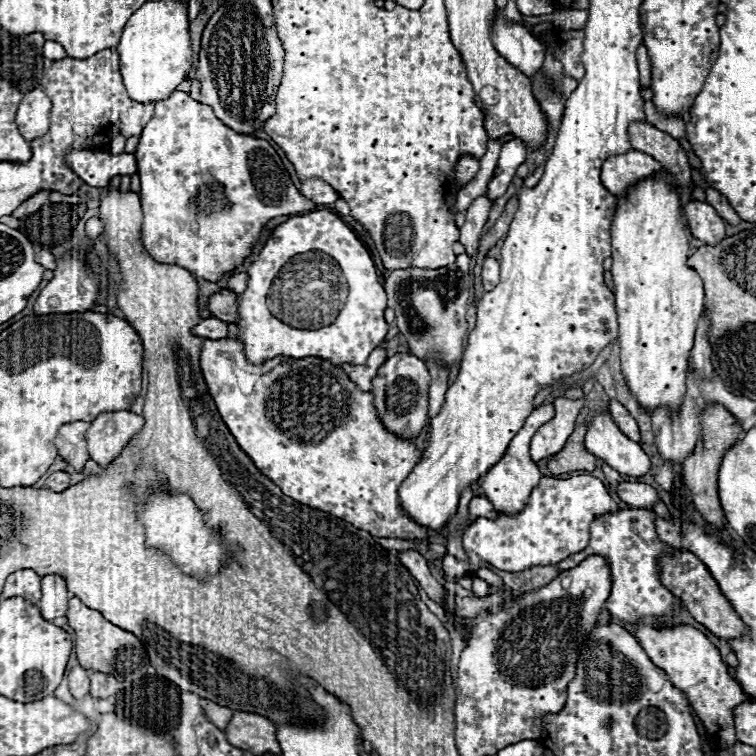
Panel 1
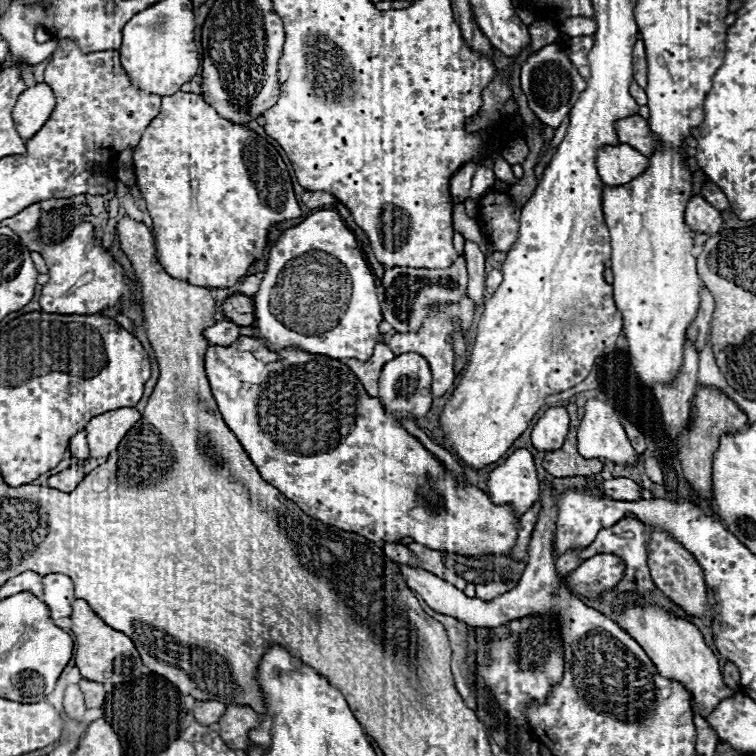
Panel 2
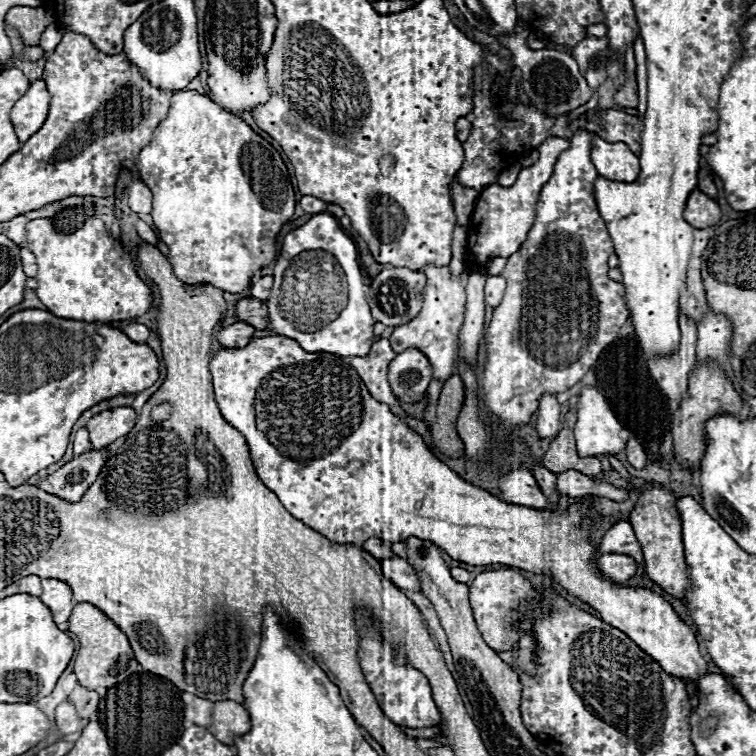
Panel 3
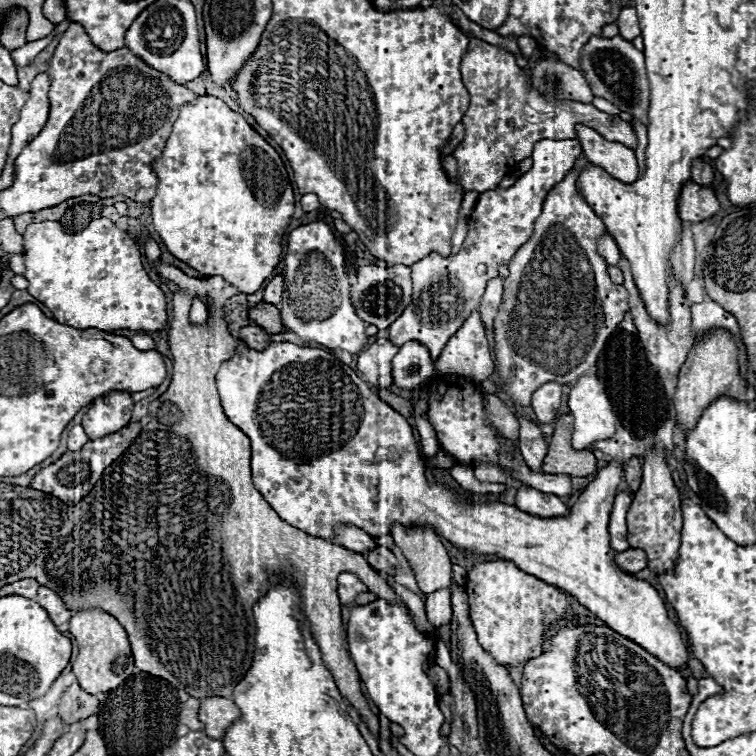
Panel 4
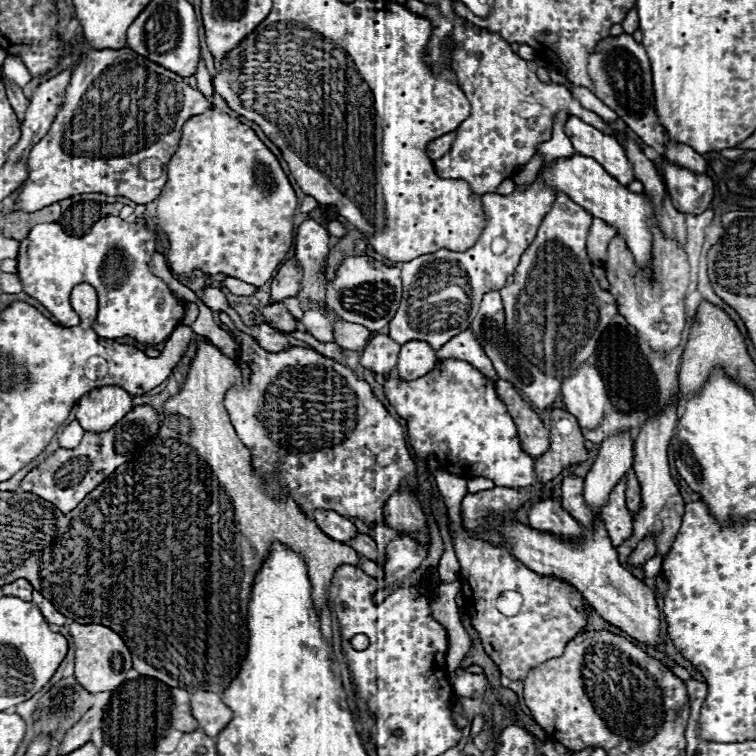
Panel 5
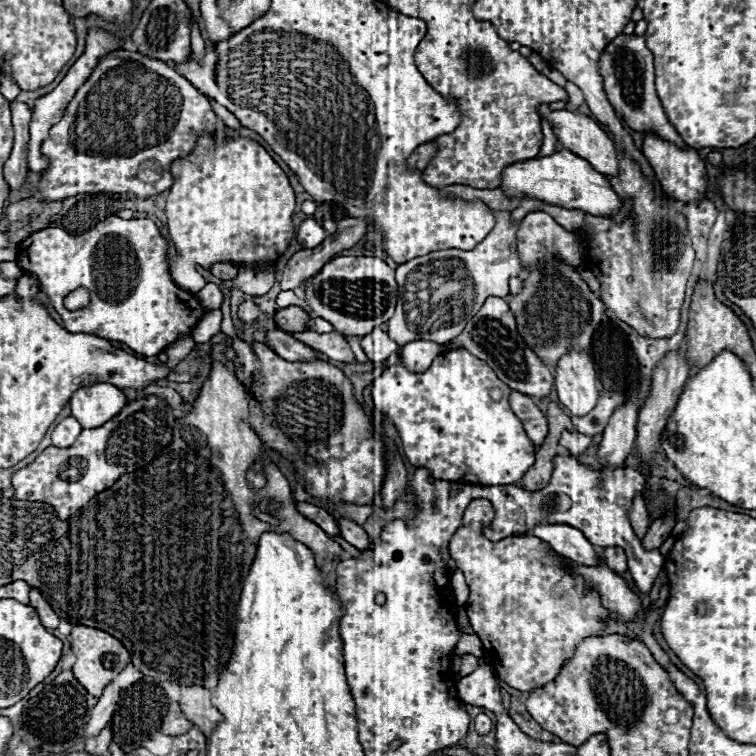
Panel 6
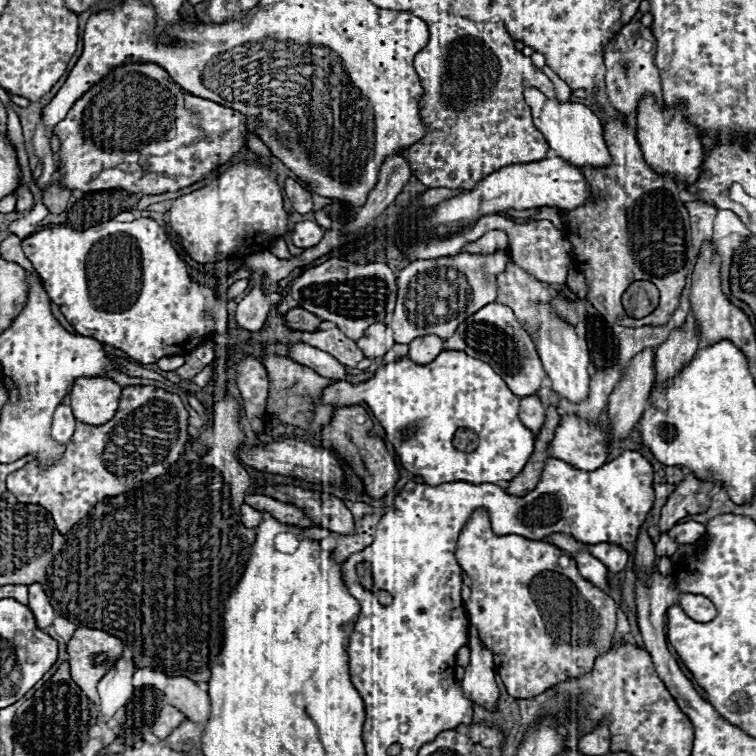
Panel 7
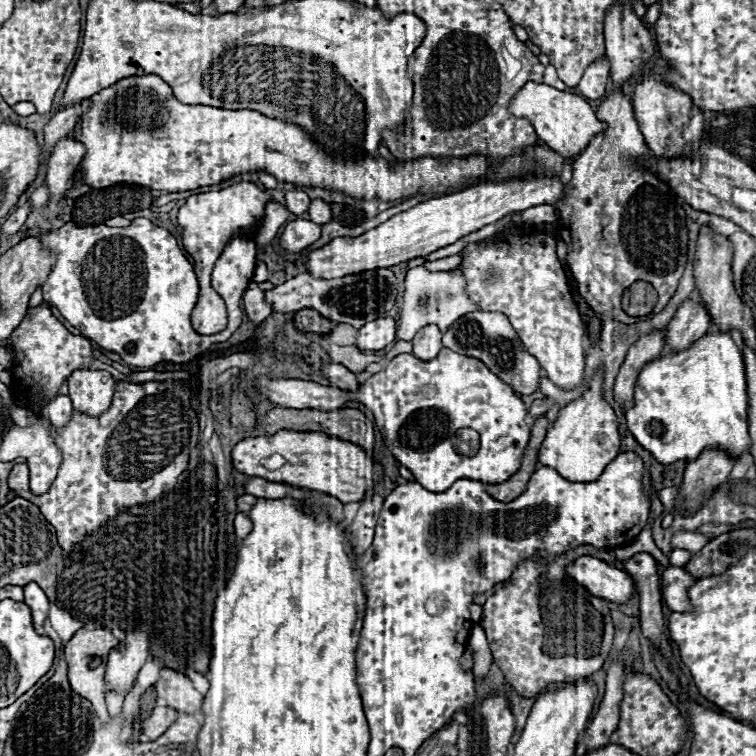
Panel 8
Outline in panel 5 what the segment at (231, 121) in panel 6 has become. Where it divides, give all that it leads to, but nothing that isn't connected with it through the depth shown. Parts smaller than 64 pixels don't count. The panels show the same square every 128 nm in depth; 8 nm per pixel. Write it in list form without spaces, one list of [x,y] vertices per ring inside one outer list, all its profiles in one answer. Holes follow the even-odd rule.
[[[200,58],[198,62],[198,72],[196,72],[196,80],[198,80],[198,90],[204,94],[204,96],[212,96],[212,76],[208,74],[206,66],[204,66],[204,60]]]

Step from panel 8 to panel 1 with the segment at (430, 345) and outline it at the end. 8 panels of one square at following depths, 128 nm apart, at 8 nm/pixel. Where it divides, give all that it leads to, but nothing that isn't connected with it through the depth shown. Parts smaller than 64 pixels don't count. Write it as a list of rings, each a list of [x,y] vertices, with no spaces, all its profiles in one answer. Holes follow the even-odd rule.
[[[394,354],[380,368],[378,376],[384,378],[384,410],[380,410],[380,420],[388,432],[402,440],[414,440],[428,420],[428,368],[412,354]]]

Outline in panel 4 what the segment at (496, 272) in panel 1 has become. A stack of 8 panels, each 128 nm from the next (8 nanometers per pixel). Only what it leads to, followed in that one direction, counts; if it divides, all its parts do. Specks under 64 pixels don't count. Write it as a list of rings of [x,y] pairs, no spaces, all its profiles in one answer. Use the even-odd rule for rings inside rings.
[[[492,278],[488,280],[488,286],[486,286],[486,292],[482,296],[482,302],[480,302],[480,316],[482,316],[482,322],[486,326],[486,330],[492,334],[492,322],[496,318],[496,312],[498,312],[498,306],[502,302],[502,284],[504,284],[504,278]]]

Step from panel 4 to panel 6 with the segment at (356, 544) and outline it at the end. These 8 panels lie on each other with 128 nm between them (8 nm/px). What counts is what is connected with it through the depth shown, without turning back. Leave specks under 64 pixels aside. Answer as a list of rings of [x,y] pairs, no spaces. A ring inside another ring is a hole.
[[[298,502],[296,508],[298,508],[298,512],[304,514],[308,520],[312,520],[314,524],[318,524],[328,536],[338,536],[338,534],[340,534],[338,522],[336,522],[336,518],[334,518],[328,510],[318,508],[318,506],[314,506],[314,504],[308,504],[308,502]]]

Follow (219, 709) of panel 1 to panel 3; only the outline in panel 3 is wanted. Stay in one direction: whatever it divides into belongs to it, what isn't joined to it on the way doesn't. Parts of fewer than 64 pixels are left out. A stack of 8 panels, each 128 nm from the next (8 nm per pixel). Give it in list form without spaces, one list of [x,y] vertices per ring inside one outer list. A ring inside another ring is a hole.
[[[194,698],[194,702],[188,704],[184,710],[184,718],[198,726],[208,726],[212,722],[212,710],[214,710],[214,704],[210,700]]]

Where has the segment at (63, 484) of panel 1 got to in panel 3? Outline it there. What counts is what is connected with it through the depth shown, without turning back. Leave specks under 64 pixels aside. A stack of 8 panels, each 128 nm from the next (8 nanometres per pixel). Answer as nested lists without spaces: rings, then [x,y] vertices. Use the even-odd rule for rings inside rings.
[[[90,450],[88,454],[76,456],[74,460],[66,462],[58,472],[44,478],[38,486],[50,494],[56,494],[58,498],[76,502],[96,480],[96,474],[106,462],[106,454],[106,450]]]

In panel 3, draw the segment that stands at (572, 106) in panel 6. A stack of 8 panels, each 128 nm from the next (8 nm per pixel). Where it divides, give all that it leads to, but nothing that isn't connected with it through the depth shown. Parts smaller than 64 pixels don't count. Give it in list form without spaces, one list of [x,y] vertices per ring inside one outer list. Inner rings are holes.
[[[548,138],[544,144],[538,146],[540,158],[536,164],[522,168],[518,180],[510,188],[502,188],[498,184],[486,186],[480,192],[480,198],[476,202],[476,210],[472,214],[472,224],[468,224],[470,230],[470,242],[468,242],[468,264],[470,266],[486,266],[488,258],[500,256],[500,258],[510,258],[524,242],[528,230],[532,228],[532,222],[536,218],[536,198],[552,176],[556,158],[560,156],[562,150],[568,148],[566,138]],[[424,266],[424,274],[428,276],[428,286],[424,288],[424,304],[420,314],[404,324],[394,328],[390,336],[392,350],[402,352],[406,348],[416,348],[426,354],[434,368],[434,380],[448,380],[452,374],[456,374],[456,354],[460,348],[460,330],[464,324],[464,308],[466,308],[466,280],[470,274],[470,268],[460,276],[454,278],[448,274],[448,268],[436,268],[436,266]]]

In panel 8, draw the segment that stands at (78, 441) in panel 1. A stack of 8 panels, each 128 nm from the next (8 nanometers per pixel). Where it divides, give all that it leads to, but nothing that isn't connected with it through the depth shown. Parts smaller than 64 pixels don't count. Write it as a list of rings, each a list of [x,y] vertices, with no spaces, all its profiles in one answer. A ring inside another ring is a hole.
[[[58,396],[54,398],[46,408],[44,408],[44,416],[50,418],[50,422],[54,424],[54,428],[64,428],[72,416],[72,402],[68,396]]]

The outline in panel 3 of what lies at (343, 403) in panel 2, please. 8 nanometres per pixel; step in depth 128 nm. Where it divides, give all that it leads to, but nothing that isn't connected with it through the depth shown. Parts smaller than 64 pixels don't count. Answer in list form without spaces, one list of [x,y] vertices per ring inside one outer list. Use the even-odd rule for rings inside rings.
[[[266,336],[266,338],[252,338],[244,348],[220,348],[214,358],[210,360],[210,372],[212,372],[212,380],[214,380],[214,394],[216,394],[216,402],[220,406],[220,412],[222,416],[228,420],[230,426],[234,426],[248,442],[248,448],[250,448],[250,456],[252,456],[252,462],[256,466],[256,472],[260,476],[260,480],[272,490],[276,492],[276,496],[280,498],[280,502],[284,504],[284,508],[294,516],[294,518],[300,518],[300,522],[304,522],[306,526],[312,526],[314,530],[320,530],[320,534],[324,534],[328,540],[332,542],[354,542],[354,544],[360,544],[360,542],[366,542],[368,538],[376,536],[384,542],[404,542],[406,538],[410,536],[416,536],[420,540],[430,540],[432,544],[436,544],[440,550],[444,550],[448,556],[452,556],[454,560],[460,560],[460,562],[466,562],[466,564],[474,564],[474,566],[484,566],[484,564],[506,564],[506,566],[516,566],[516,568],[522,568],[522,570],[530,570],[530,572],[536,572],[536,574],[548,574],[552,576],[552,580],[556,580],[558,584],[562,584],[570,594],[578,596],[580,600],[588,602],[594,610],[600,612],[602,620],[608,622],[610,626],[616,626],[618,630],[622,630],[628,638],[632,638],[646,654],[650,654],[666,674],[670,676],[676,676],[676,678],[682,678],[682,680],[692,680],[692,682],[698,682],[702,676],[706,676],[708,672],[708,662],[704,660],[704,656],[700,654],[700,648],[698,648],[698,640],[696,640],[696,634],[694,630],[684,624],[678,614],[674,612],[674,608],[658,594],[646,590],[646,588],[622,588],[618,584],[612,584],[608,582],[602,574],[596,572],[596,558],[598,558],[598,552],[596,548],[592,546],[590,542],[590,528],[596,524],[594,520],[588,520],[590,516],[590,508],[586,504],[574,504],[570,506],[566,512],[548,512],[548,510],[532,510],[532,508],[526,508],[526,506],[518,506],[518,504],[506,504],[502,500],[498,500],[496,496],[492,496],[490,492],[466,482],[464,478],[460,478],[456,472],[452,472],[444,462],[440,462],[432,452],[430,448],[424,444],[422,436],[418,436],[414,430],[410,430],[398,416],[394,416],[390,412],[388,406],[384,406],[384,402],[376,402],[364,382],[360,382],[360,376],[352,370],[352,366],[336,356],[336,354],[320,354],[320,352],[306,352],[298,346],[296,340],[290,340],[290,338],[282,338],[282,336]]]

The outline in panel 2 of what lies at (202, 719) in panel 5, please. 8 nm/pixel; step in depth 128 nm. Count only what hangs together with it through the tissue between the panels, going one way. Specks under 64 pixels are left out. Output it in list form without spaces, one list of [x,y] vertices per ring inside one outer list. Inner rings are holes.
[[[228,706],[224,718],[218,722],[218,734],[232,750],[248,752],[252,748],[248,732],[258,726],[260,718],[254,710],[248,710],[246,706]]]

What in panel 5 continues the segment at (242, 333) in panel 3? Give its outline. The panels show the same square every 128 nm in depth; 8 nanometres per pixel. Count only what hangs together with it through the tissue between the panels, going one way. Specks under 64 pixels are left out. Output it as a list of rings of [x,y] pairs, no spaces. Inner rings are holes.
[[[268,324],[248,326],[248,328],[244,328],[244,332],[246,332],[248,336],[252,336],[252,338],[254,338],[264,350],[268,350],[268,352],[280,352],[280,350],[284,350],[284,348],[290,346],[288,340],[286,340],[286,336],[284,336],[282,332],[270,328]]]

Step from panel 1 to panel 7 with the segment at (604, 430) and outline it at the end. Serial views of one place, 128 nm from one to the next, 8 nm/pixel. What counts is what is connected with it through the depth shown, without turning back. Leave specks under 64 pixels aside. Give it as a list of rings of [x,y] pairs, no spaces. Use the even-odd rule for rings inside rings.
[[[510,262],[508,270],[498,276],[498,286],[500,286],[498,302],[504,302],[506,306],[510,306],[514,310],[518,322],[528,330],[528,334],[536,342],[536,350],[540,354],[542,366],[544,366],[548,378],[552,380],[552,390],[558,392],[562,398],[570,400],[572,404],[586,400],[588,392],[590,392],[588,346],[586,346],[586,340],[576,336],[572,326],[568,326],[566,322],[560,322],[560,318],[556,318],[552,314],[550,302],[556,296],[556,290],[550,284],[544,284],[544,282],[532,278],[514,262]]]

